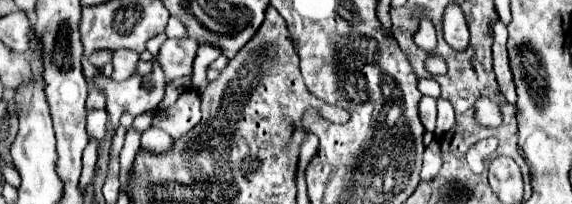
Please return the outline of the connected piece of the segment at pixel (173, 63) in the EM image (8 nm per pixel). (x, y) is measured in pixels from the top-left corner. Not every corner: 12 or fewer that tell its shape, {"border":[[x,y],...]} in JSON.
{"border":[[165,40],[155,58],[165,78],[191,74],[199,44]]}

